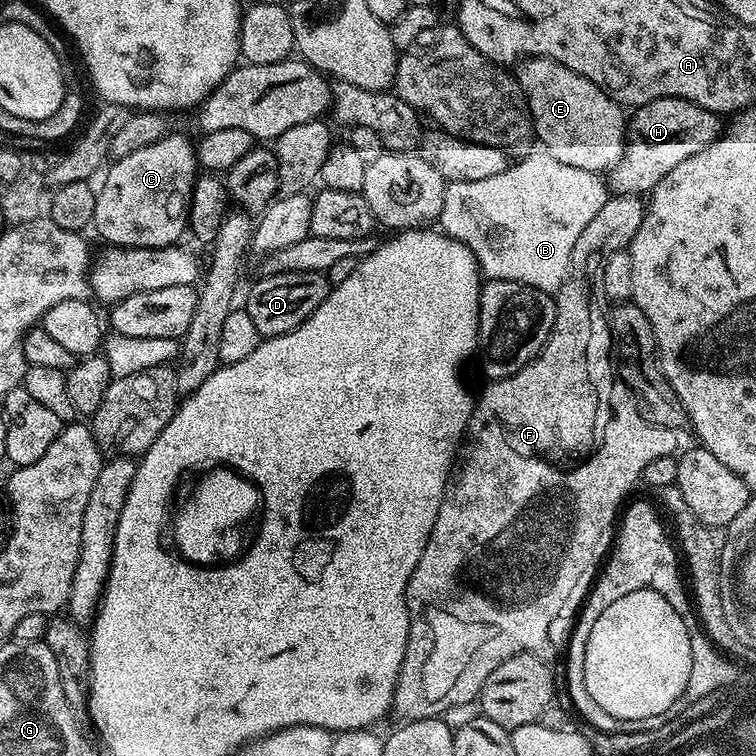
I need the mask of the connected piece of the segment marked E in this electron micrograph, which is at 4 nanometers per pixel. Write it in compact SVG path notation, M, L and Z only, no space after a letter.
M541 56L525 59L515 69L514 75L522 86L528 109L532 115L535 139L537 141L540 139L544 143L541 144L543 151L558 158L558 162L566 162L566 166L578 166L578 170L607 174L618 166L618 162L624 156L626 112L617 100L611 100L606 92L594 86L594 82L590 82L590 78L582 74L574 74L574 70Z

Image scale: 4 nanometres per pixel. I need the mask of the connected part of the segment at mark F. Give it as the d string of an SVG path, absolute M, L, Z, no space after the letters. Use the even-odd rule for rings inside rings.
M609 195L606 206L602 206L602 210L598 210L598 214L594 214L593 220L586 225L586 230L582 230L582 235L578 237L574 251L570 254L568 276L554 296L556 317L552 333L545 342L544 349L536 355L535 360L531 360L527 366L512 376L485 383L484 393L481 396L479 393L475 397L472 416L468 419L468 431L464 433L464 439L458 449L459 459L453 463L452 472L448 475L448 485L442 494L442 502L438 506L438 518L434 518L434 530L406 586L410 634L406 642L406 654L402 658L402 666L396 679L396 689L392 695L392 712L400 715L401 721L425 720L431 716L440 718L452 706L477 699L486 678L490 678L490 674L494 674L494 670L498 670L498 666L502 666L506 658L514 658L518 654L528 652L542 661L552 662L556 656L556 648L552 645L550 634L552 623L559 616L575 617L584 601L588 599L588 591L592 589L598 569L603 565L614 543L622 505L629 499L628 491L636 483L638 485L641 483L646 470L646 462L654 462L654 458L671 456L677 451L677 433L671 428L656 428L649 424L641 416L628 387L620 383L611 371L608 371L609 373L596 372L593 376L584 372L584 352L609 351L612 343L612 335L608 332L608 312L606 307L604 308L606 297L602 286L602 270L610 254L627 249L631 244L634 234L638 234L638 226L642 226L645 211L646 204L641 197ZM591 380L596 383L593 388L588 385Z

